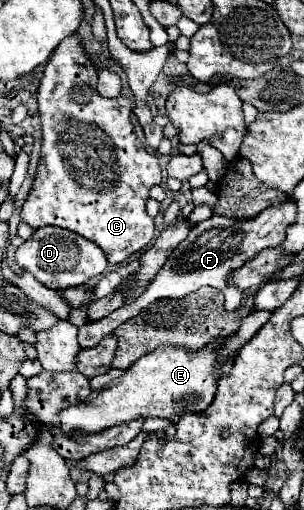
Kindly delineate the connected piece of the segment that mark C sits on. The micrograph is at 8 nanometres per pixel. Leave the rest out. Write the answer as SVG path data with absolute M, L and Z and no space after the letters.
M71 34L51 54L39 92L39 114L41 114L42 145L41 160L33 188L23 204L21 220L31 228L55 224L59 228L73 230L83 238L95 242L107 256L109 264L119 264L131 254L149 246L155 236L153 218L145 212L149 190L161 184L161 166L155 154L149 154L135 136L131 124L131 100L127 98L103 98L91 86L97 80L97 70L89 56L83 52L81 38Z

